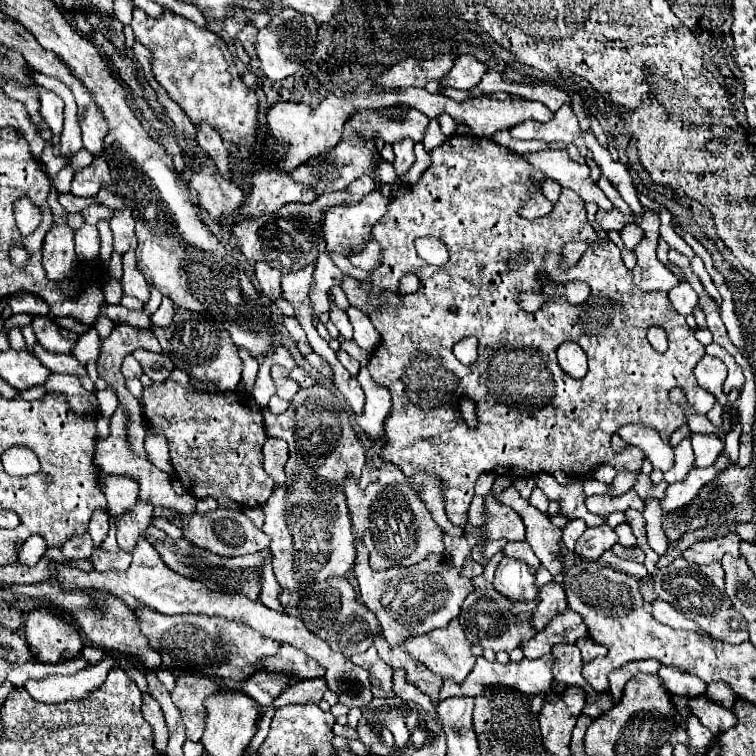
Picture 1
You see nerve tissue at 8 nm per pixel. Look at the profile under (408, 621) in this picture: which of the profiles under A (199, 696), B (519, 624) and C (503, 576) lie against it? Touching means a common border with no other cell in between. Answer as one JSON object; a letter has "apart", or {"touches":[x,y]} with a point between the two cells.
{"A":"apart","B":{"touches":[462,602]},"C":"apart"}

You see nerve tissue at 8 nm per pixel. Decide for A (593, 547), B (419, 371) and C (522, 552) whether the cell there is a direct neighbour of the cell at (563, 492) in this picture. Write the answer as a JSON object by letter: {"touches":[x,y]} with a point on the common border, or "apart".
{"A":{"touches":[595,526]},"B":{"touches":[543,472]},"C":"apart"}

